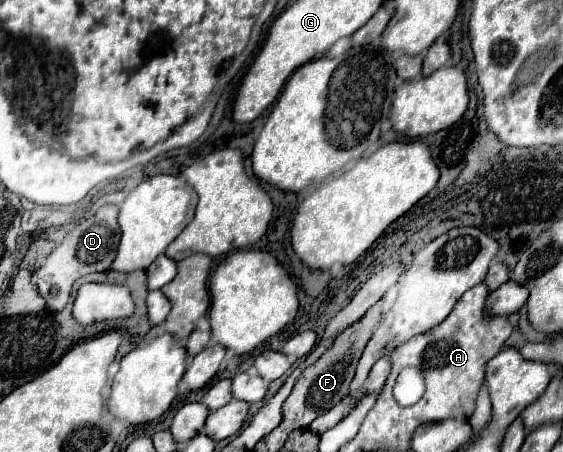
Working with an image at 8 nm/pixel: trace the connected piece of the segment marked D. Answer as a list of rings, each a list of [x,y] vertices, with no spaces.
[[[103,205],[93,217],[81,221],[73,231],[69,231],[65,235],[63,243],[53,249],[53,253],[47,257],[45,265],[35,273],[37,291],[45,297],[47,307],[51,311],[61,311],[67,305],[73,283],[79,277],[83,277],[83,265],[85,265],[85,275],[95,273],[95,271],[107,271],[111,267],[111,263],[117,255],[119,239],[121,239],[117,213],[119,213],[119,209],[115,205]]]

